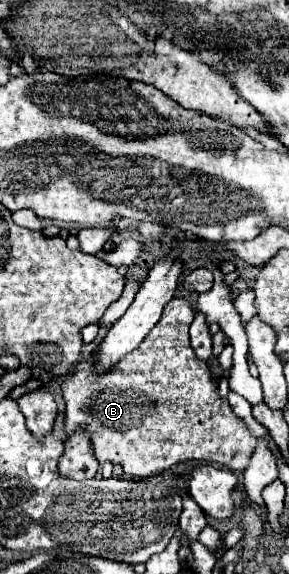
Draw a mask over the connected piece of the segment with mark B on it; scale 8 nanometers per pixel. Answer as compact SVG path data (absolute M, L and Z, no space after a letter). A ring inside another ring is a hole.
M173 298L165 304L161 320L149 336L129 352L109 374L93 374L93 354L83 358L71 372L69 380L61 384L65 400L65 438L71 438L79 428L87 430L93 442L93 456L99 464L111 462L123 466L131 478L147 478L185 462L215 462L223 468L243 472L255 452L257 438L249 432L245 422L235 416L229 402L219 396L217 380L209 362L199 360L189 344L189 326L195 318L191 304L183 298Z

